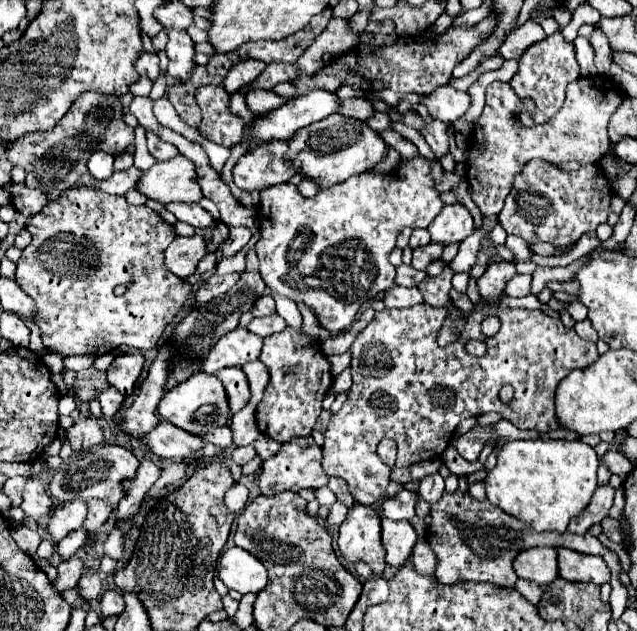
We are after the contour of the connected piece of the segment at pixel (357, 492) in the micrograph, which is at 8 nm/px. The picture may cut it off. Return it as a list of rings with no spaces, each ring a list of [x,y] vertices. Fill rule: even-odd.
[[[482,299],[484,303],[476,303],[474,313],[468,317],[468,325],[458,341],[448,347],[438,347],[436,335],[446,317],[446,309],[432,307],[428,303],[420,303],[408,309],[384,309],[376,313],[374,321],[360,331],[356,341],[352,343],[352,387],[348,391],[348,401],[342,405],[338,413],[330,417],[330,423],[324,431],[324,469],[328,475],[338,475],[348,481],[350,493],[358,503],[364,505],[382,505],[388,497],[386,489],[392,481],[392,469],[382,463],[376,453],[376,447],[382,439],[392,439],[398,445],[396,467],[418,465],[420,461],[430,461],[442,457],[444,449],[450,445],[450,439],[460,425],[462,419],[478,415],[476,411],[498,411],[504,419],[514,423],[520,429],[538,429],[542,433],[560,429],[560,421],[556,417],[556,387],[558,383],[576,367],[588,367],[598,359],[596,343],[584,341],[574,333],[574,329],[564,327],[560,319],[554,319],[542,311],[526,311],[526,309],[498,309],[498,299]],[[486,317],[498,317],[502,327],[494,337],[486,337],[480,329],[480,323]],[[468,341],[482,341],[488,345],[486,355],[476,357],[466,351]],[[504,385],[512,385],[514,399],[504,405],[498,397]]]

